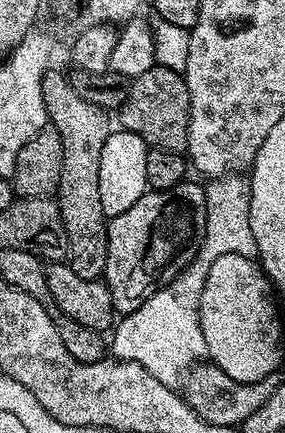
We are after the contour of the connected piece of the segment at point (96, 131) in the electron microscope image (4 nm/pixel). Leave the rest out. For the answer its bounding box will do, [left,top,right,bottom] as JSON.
[41,68,113,280]

